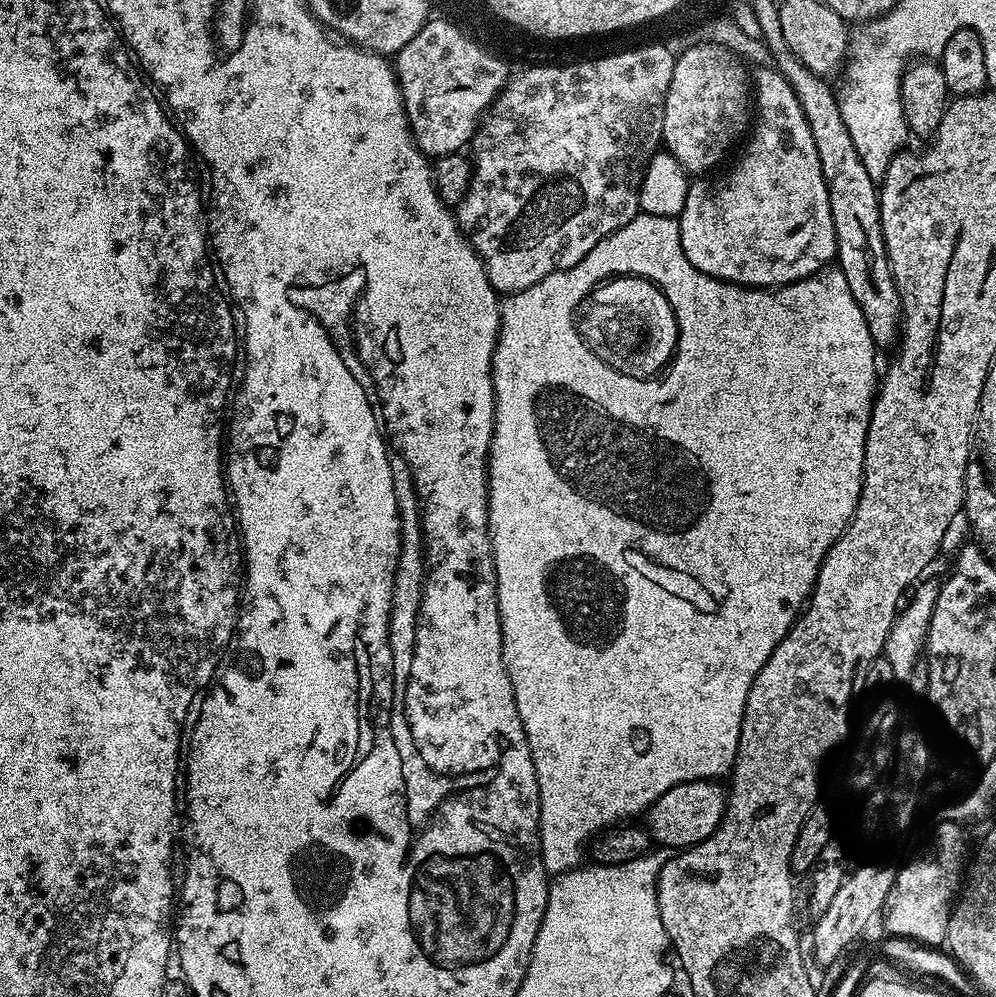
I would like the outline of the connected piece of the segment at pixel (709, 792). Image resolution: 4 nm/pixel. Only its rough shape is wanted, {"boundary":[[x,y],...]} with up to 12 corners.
{"boundary":[[687,780],[649,806],[646,829],[664,850],[710,838],[725,785]]}

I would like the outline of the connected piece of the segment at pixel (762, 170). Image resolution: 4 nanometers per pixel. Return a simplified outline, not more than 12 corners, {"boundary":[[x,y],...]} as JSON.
{"boundary":[[773,68],[728,176],[696,178],[686,258],[741,288],[836,260],[802,106]]}

